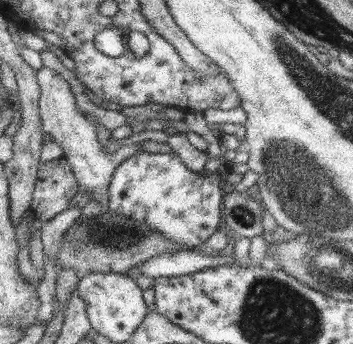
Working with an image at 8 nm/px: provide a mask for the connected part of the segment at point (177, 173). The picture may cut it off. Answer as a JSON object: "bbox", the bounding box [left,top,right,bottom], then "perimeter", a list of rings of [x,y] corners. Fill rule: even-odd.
{"bbox":[109,150,224,249],"perimeter":[[[141,150],[114,170],[109,187],[109,211],[139,223],[145,221],[147,227],[161,234],[163,239],[194,249],[219,231],[224,199],[221,182],[217,171],[201,176],[189,170],[173,152]]]}

